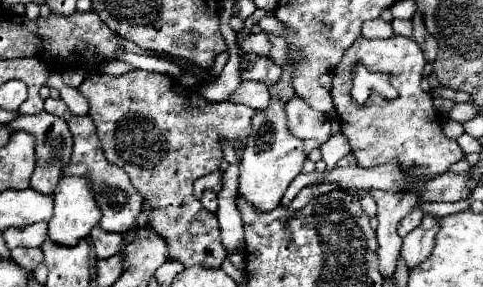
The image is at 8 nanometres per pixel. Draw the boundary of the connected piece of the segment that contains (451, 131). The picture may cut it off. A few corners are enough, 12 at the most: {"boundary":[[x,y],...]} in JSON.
{"boundary":[[445,119],[441,129],[447,137],[457,139],[465,133],[463,125]]}

